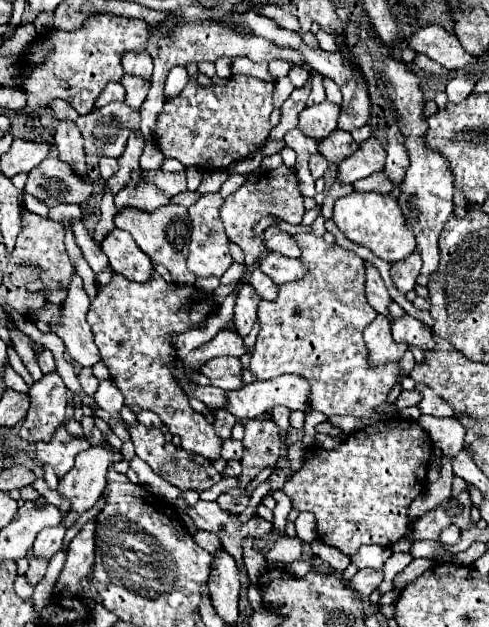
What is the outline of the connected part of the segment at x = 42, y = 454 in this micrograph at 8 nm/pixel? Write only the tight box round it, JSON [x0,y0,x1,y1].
[35,425,89,477]

